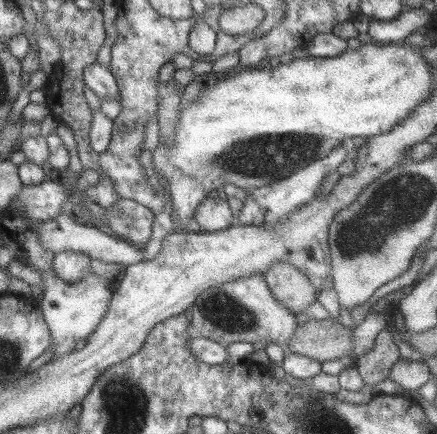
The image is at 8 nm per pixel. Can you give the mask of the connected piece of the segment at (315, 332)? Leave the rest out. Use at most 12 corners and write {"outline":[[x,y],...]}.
{"outline":[[339,321],[297,325],[286,353],[322,364],[350,357],[352,331]]}

